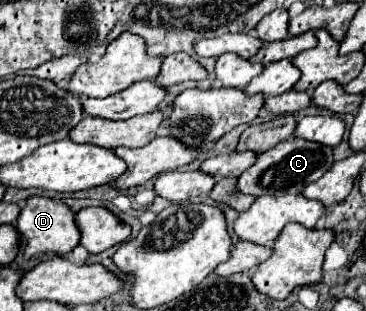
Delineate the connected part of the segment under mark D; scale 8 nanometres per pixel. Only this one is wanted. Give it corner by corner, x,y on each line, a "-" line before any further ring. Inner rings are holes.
30,196
26,200
26,206
20,210
16,218
16,230
20,232
20,252
30,258
40,252
56,252
56,254
68,254
74,246
78,246
78,228
74,224
74,212
64,204
50,200
46,196

